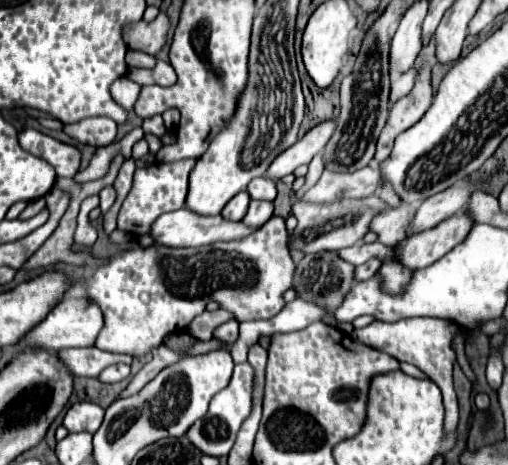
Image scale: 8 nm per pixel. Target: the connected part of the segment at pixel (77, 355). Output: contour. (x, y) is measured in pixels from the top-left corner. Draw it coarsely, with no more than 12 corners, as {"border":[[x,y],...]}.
{"border":[[98,347],[62,349],[58,357],[78,377],[98,377],[114,363],[132,363],[130,355]]}

